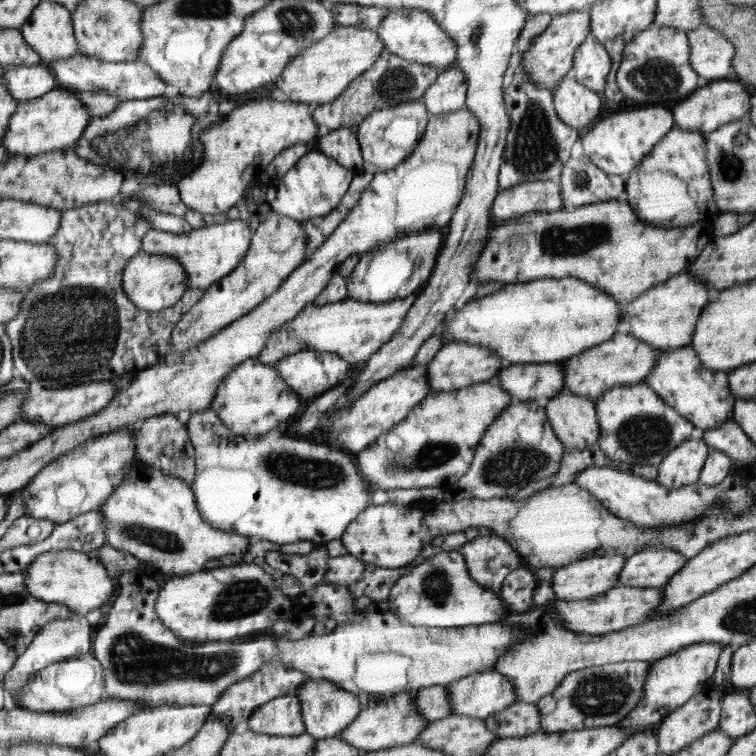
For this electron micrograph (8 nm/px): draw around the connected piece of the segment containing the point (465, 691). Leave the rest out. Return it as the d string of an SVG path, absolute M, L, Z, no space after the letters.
M492 670L471 675L446 688L452 715L456 716L487 720L518 701L514 684L504 674Z

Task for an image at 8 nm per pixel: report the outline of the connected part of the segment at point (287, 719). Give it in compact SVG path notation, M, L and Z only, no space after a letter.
M283 696L259 706L248 721L248 729L280 736L306 733L300 699L297 696Z

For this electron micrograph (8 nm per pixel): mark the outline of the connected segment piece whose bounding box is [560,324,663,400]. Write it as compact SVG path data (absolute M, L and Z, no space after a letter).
M620 324L619 332L610 340L590 350L585 350L582 354L577 354L567 361L560 361L567 375L565 392L594 400L615 386L646 382L647 376L655 368L655 364L659 360L659 353L662 351L637 339L626 330L624 324Z

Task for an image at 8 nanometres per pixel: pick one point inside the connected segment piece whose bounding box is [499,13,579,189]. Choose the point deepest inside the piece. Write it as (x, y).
(538, 144)

